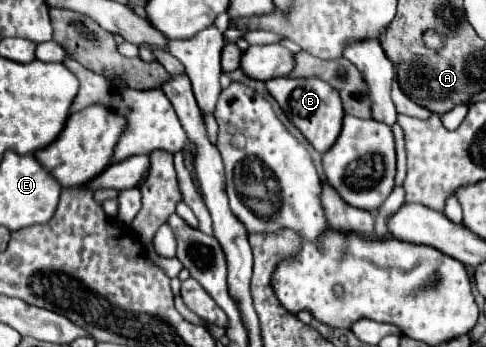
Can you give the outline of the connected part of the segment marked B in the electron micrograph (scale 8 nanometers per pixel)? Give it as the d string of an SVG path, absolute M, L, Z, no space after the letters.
M275 78L265 82L269 94L277 100L285 116L299 128L299 132L309 140L309 144L323 154L329 150L339 132L341 132L341 120L343 120L343 108L341 108L341 98L335 88L325 84L323 80L317 78Z

